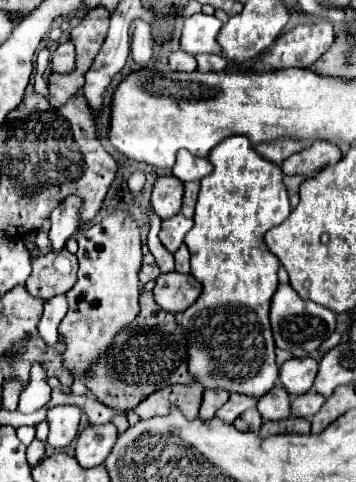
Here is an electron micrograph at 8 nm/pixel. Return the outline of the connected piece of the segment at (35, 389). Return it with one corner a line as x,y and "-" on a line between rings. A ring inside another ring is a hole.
34,366
32,370
32,380
26,386
24,394
20,394
20,406
18,410
24,414
36,412
38,408
46,406
50,402
50,386
46,382
46,374
42,370
42,366

